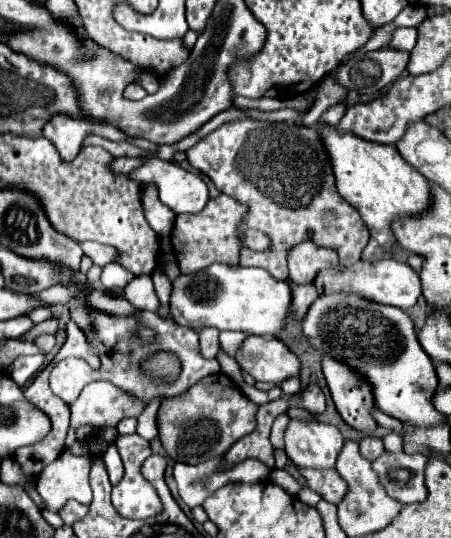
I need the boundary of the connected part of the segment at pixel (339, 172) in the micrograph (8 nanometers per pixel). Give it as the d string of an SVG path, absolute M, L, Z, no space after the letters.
M318 122L316 128L320 128L324 148L328 148L338 192L360 212L370 232L370 242L364 248L362 258L368 262L390 258L386 252L396 242L390 224L398 216L414 216L430 206L430 182L416 168L412 168L390 144L372 144L364 138L352 136L350 132L340 132L334 126L322 122Z

